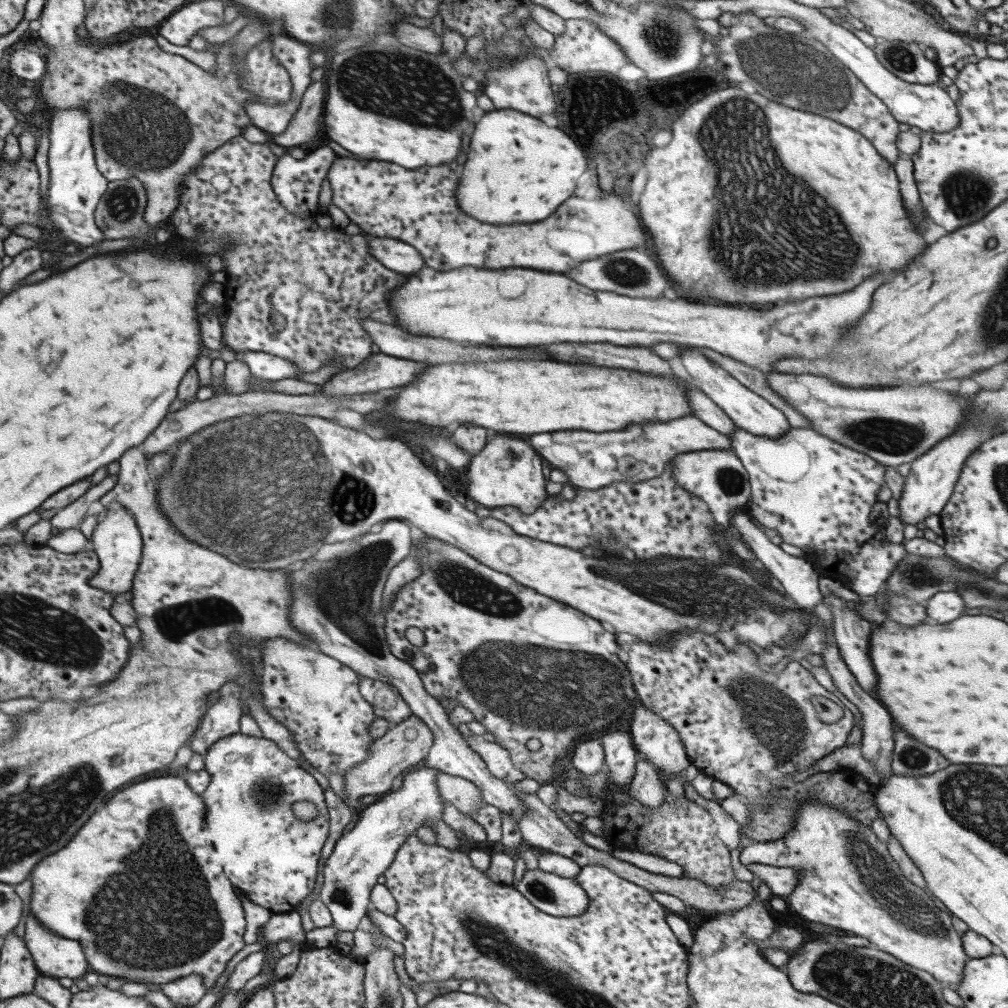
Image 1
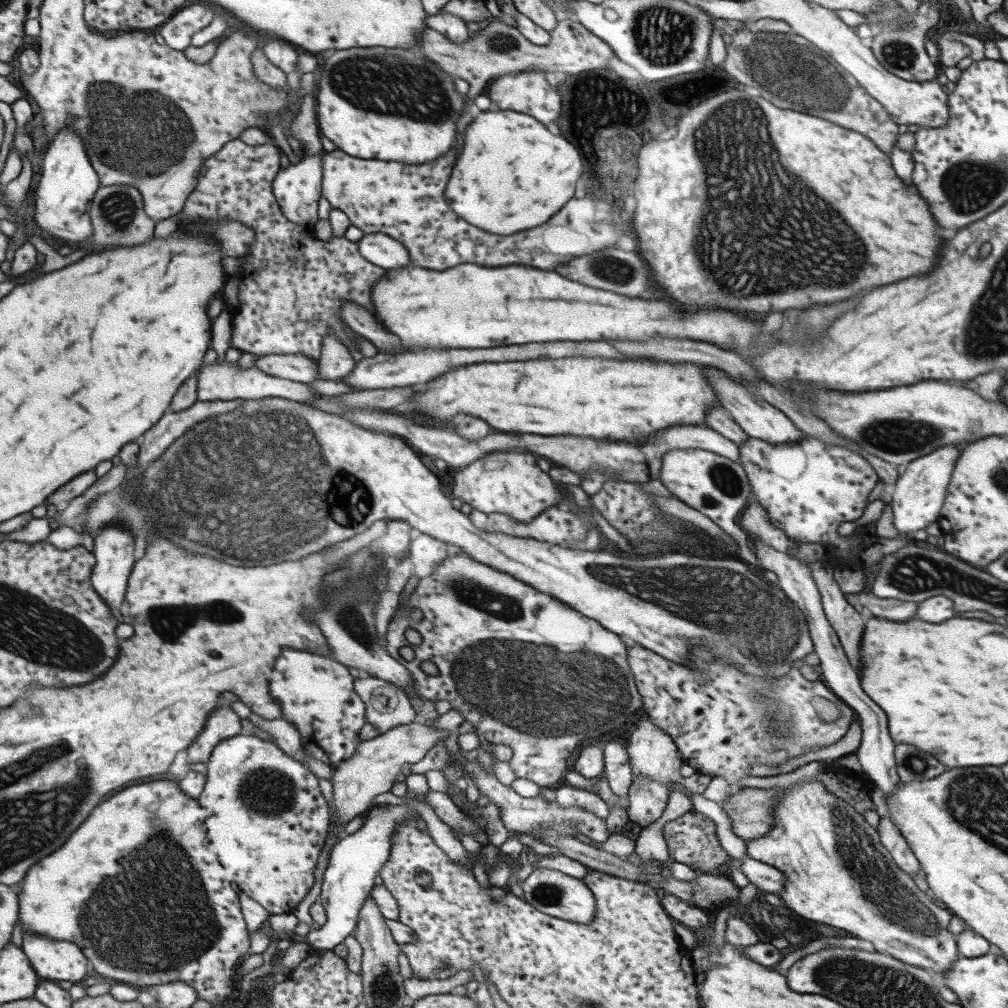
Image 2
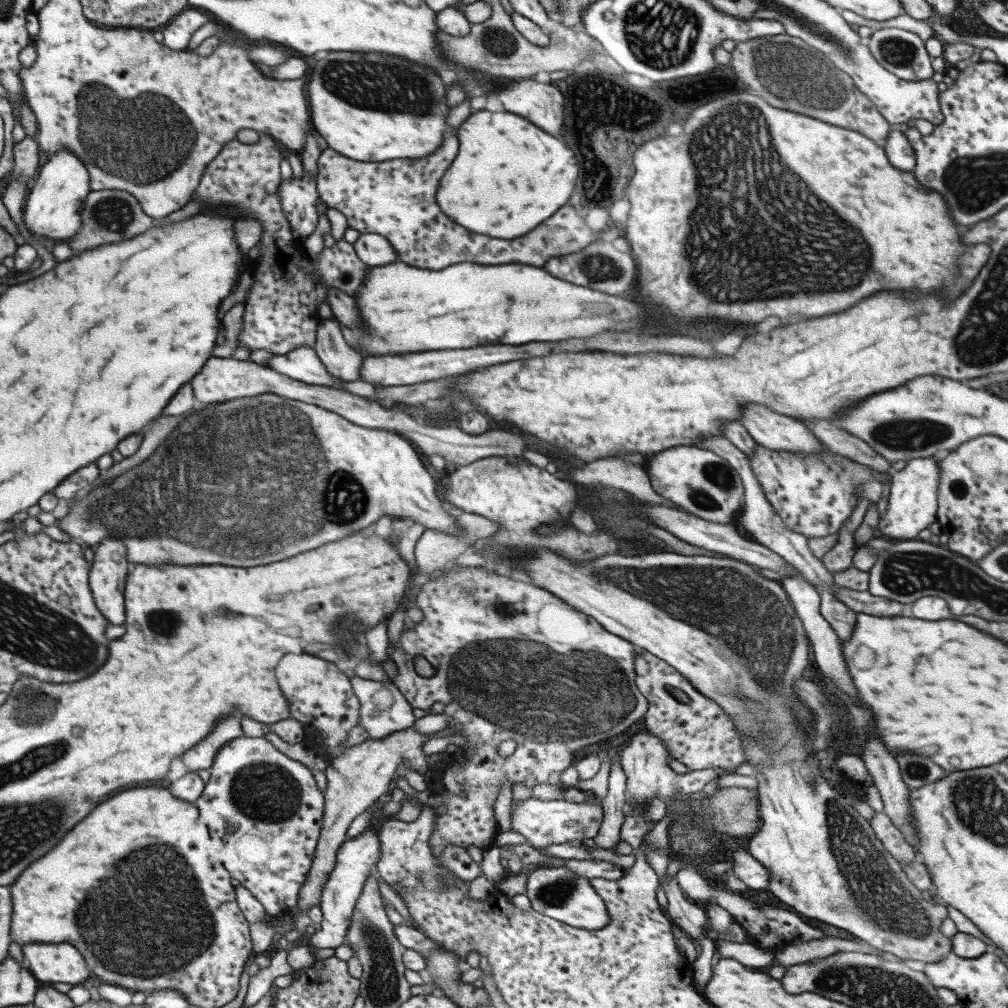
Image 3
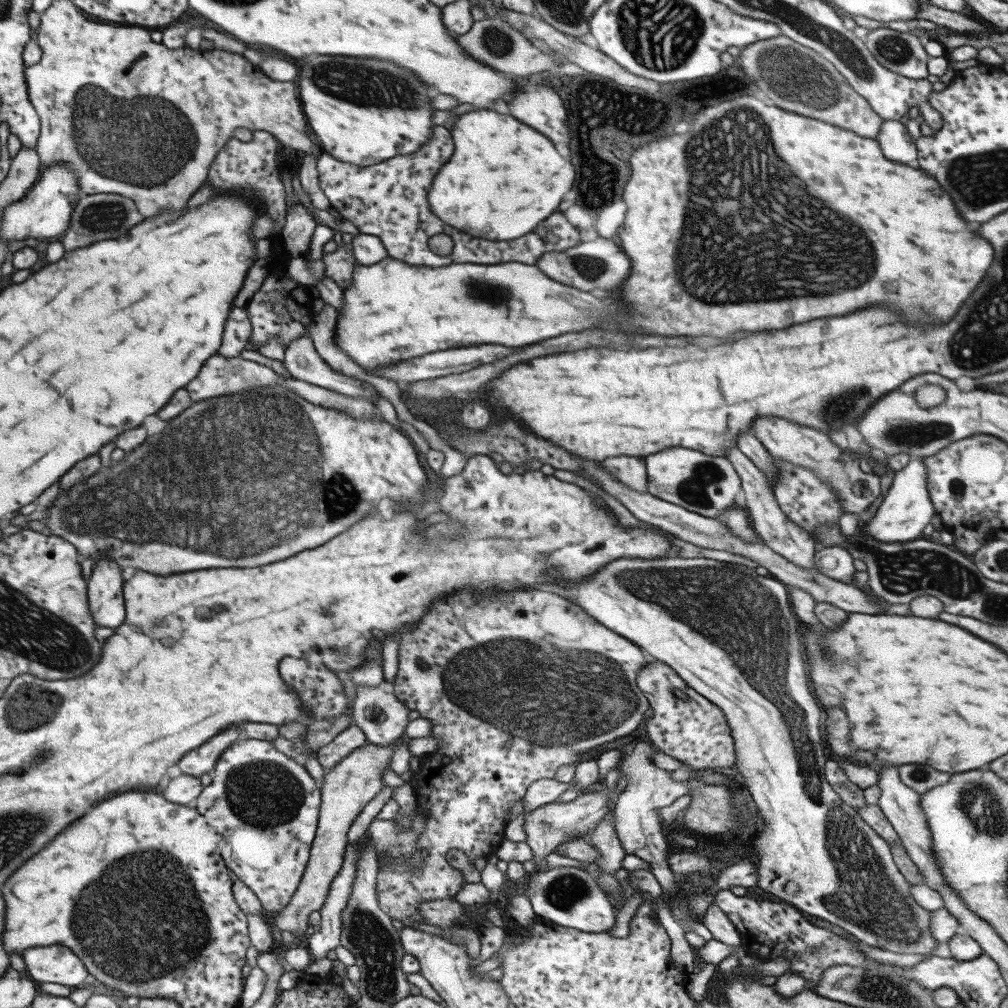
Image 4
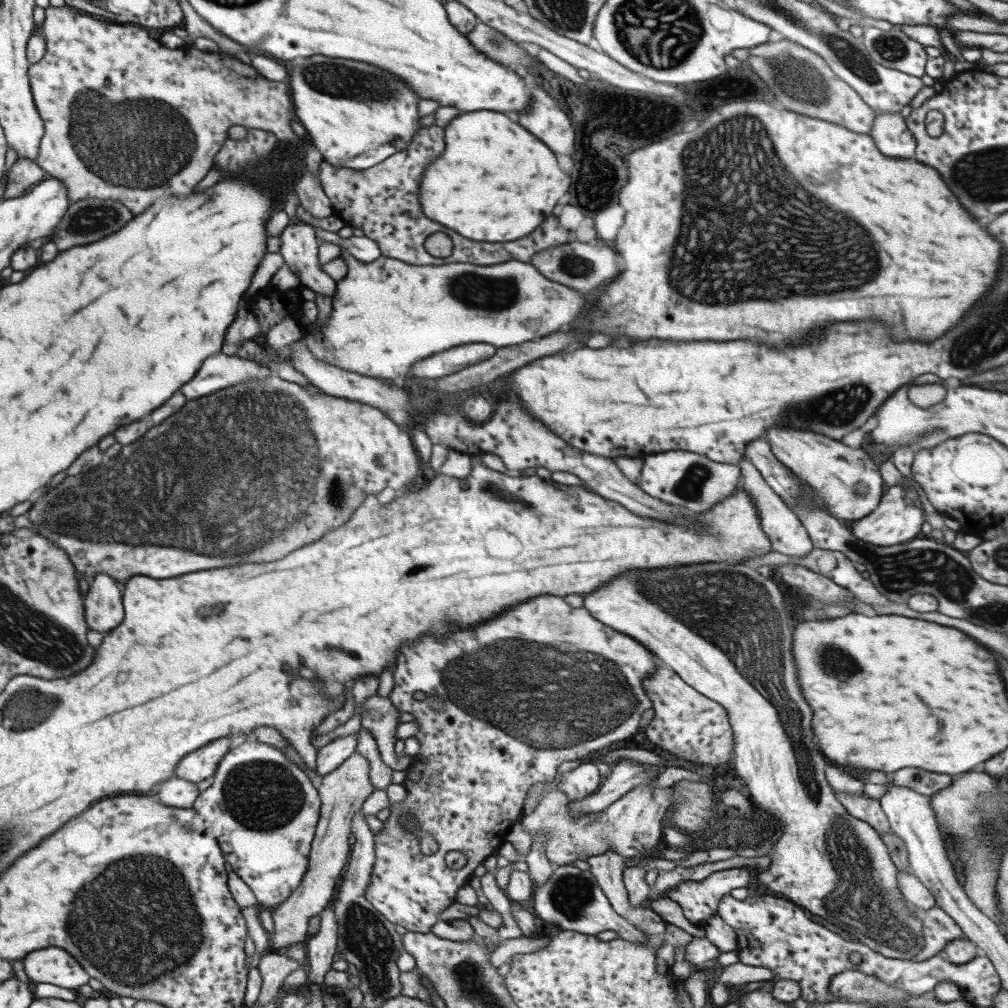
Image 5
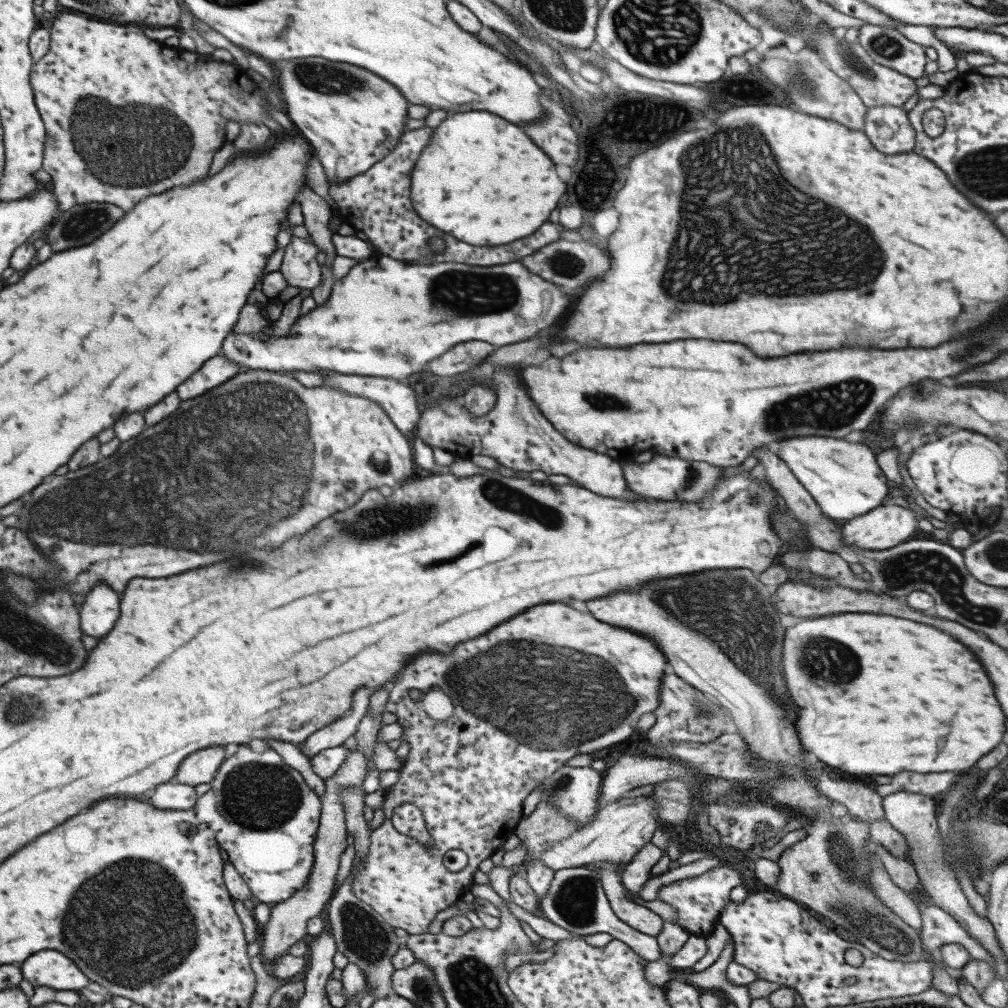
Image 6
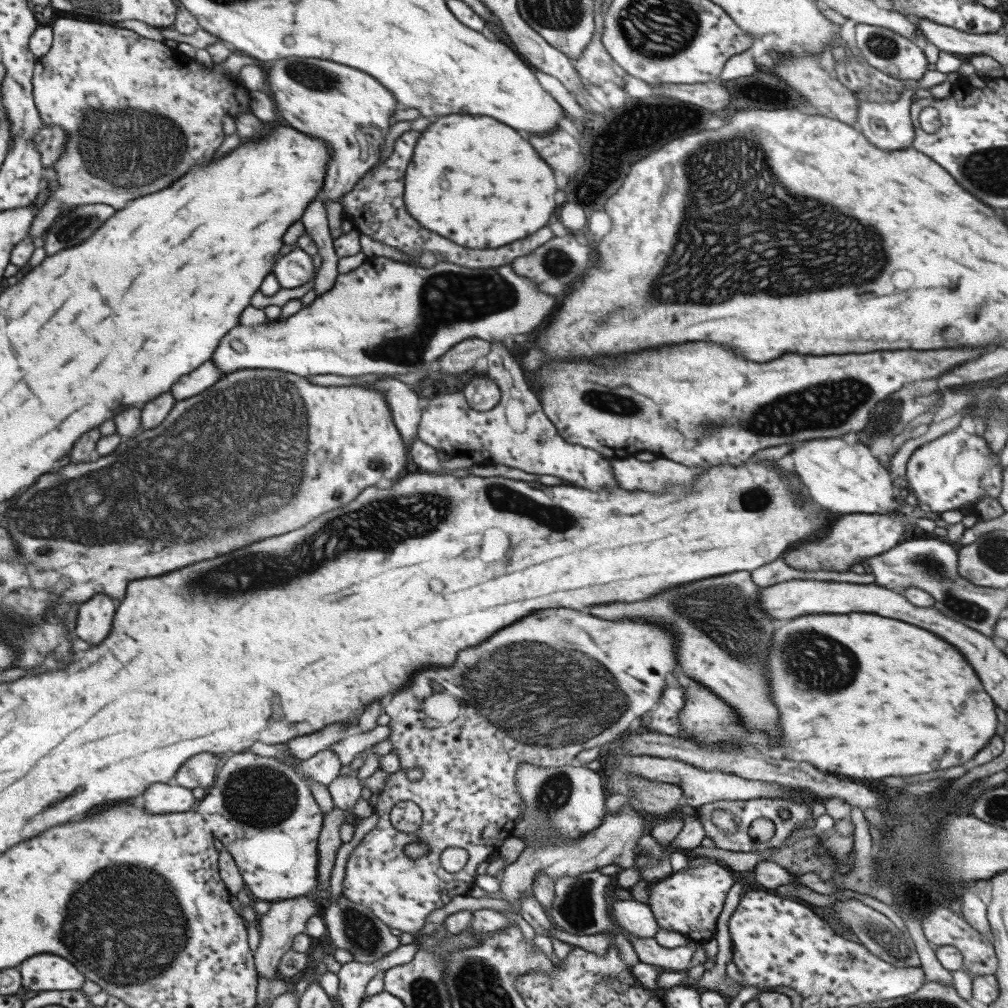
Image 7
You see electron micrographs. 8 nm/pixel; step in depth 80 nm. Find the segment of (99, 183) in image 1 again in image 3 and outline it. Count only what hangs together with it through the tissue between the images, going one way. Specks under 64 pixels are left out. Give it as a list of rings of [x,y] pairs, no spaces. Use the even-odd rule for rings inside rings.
[[[63,147],[41,167],[36,184],[28,193],[22,212],[24,226],[32,235],[45,235],[57,239],[72,239],[84,227],[81,211],[89,196],[89,169],[79,155]]]

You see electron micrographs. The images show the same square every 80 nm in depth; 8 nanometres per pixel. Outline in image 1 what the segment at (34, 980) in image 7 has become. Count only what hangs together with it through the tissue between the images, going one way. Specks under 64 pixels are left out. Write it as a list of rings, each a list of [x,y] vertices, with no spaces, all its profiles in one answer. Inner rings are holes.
[[[29,912],[24,939],[41,974],[57,977],[83,978],[91,971],[83,945],[75,939],[55,935]]]

